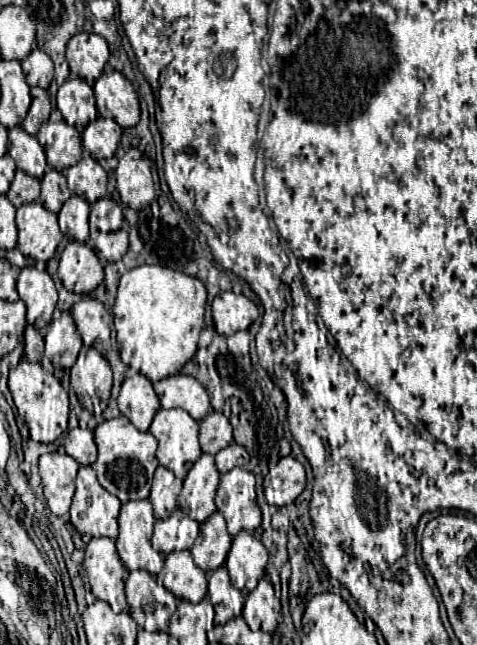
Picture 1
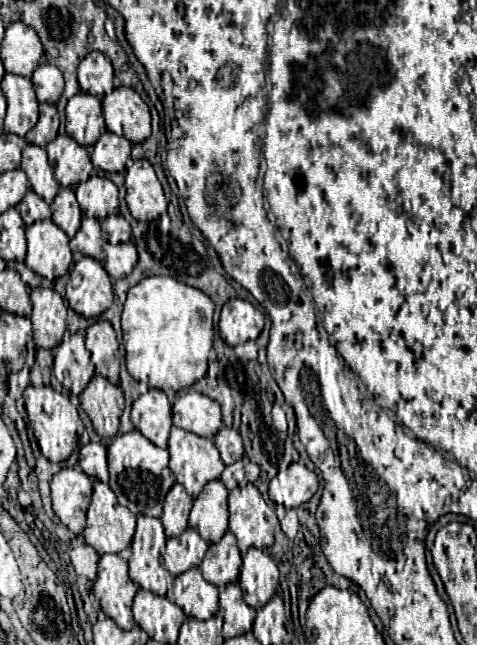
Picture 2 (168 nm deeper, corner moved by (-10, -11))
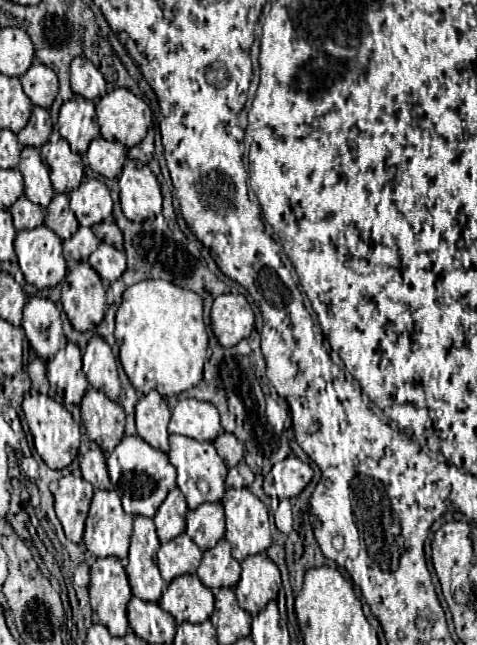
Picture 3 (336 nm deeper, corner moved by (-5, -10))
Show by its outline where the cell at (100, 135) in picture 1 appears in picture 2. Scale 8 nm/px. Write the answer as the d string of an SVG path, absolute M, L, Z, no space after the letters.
M105 132L93 146L91 162L105 172L123 172L131 154L131 142L113 132Z

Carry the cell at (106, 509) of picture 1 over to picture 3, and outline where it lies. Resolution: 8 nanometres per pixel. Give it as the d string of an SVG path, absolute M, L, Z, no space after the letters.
M96 489L90 503L84 547L92 557L128 557L130 533L134 515L122 509L122 503L114 491Z

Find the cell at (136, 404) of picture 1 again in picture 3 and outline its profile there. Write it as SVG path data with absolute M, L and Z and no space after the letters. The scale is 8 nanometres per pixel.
M150 391L136 403L138 435L158 451L168 451L168 421L170 409L158 391Z

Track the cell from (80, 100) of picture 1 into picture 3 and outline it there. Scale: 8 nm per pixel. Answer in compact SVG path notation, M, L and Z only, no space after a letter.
M80 95L68 99L60 109L58 131L70 143L74 153L86 153L90 141L100 135L94 103Z

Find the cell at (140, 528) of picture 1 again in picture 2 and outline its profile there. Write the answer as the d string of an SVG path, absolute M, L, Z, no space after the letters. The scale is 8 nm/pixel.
M141 514L137 518L137 530L131 544L133 556L129 560L129 576L139 588L147 588L157 596L165 596L169 584L173 582L161 560L165 542L167 538L161 520Z

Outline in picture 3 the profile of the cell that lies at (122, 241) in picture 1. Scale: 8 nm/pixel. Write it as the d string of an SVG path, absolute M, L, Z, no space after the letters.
M100 243L98 251L94 251L88 259L88 263L94 267L94 271L104 281L116 281L126 271L126 253L122 249L116 249L112 245Z

